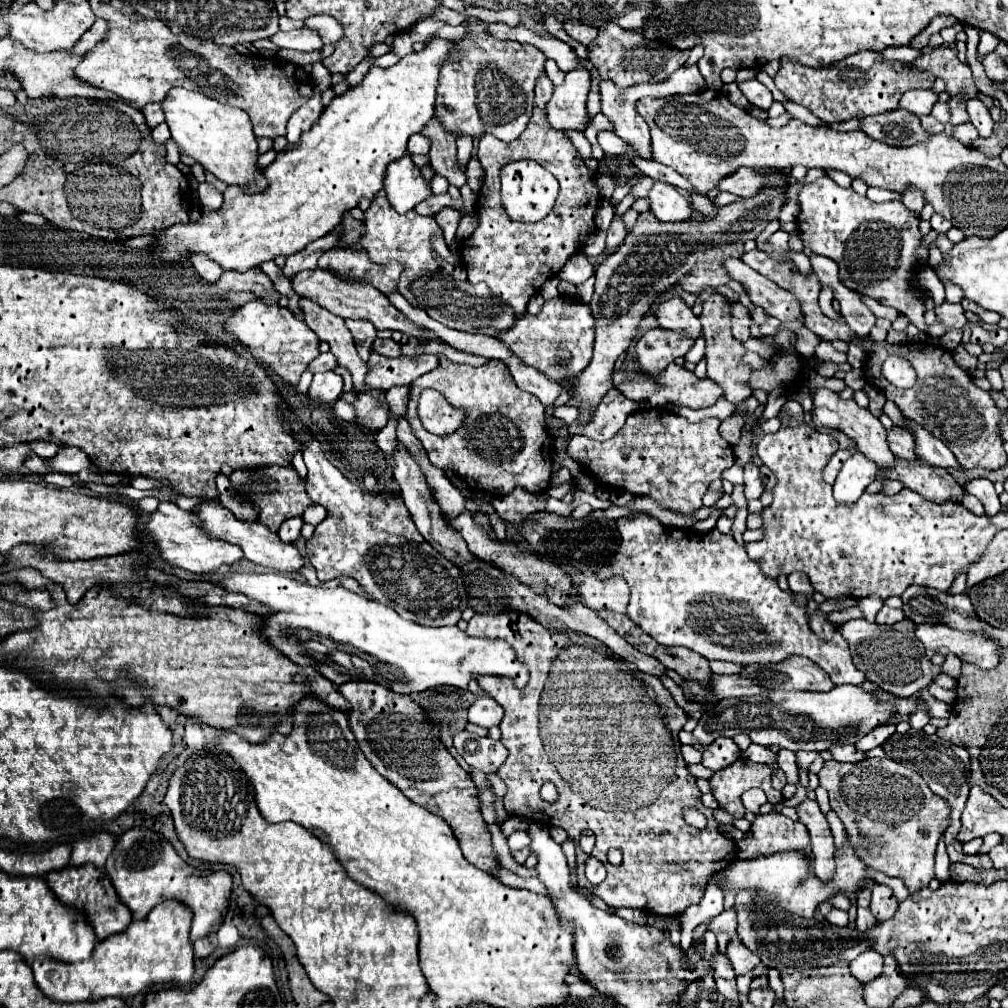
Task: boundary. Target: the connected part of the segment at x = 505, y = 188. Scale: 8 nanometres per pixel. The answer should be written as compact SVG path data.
M518 160L502 168L502 202L512 220L518 222L542 220L552 210L556 196L558 196L558 180L548 170L544 170L538 162Z

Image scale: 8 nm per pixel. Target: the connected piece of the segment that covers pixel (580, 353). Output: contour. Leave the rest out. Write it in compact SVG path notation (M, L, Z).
M564 298L546 300L538 314L524 314L516 320L516 326L502 334L502 342L528 366L538 368L550 380L562 382L578 376L592 358L592 346L596 336L596 322L590 306L584 302L566 302Z

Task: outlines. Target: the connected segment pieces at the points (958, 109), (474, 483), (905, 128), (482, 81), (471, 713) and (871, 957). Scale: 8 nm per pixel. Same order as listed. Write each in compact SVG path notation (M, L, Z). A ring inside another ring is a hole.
M954 96L954 98L948 102L948 106L950 106L950 114L952 114L950 122L952 122L954 126L956 126L956 124L970 122L968 112L966 112L966 102L964 102L964 96Z
M446 356L438 358L440 366L436 366L436 370L412 382L406 414L406 420L412 424L412 430L428 452L430 462L442 470L452 468L472 492L502 496L512 492L516 486L522 486L528 492L544 492L550 486L548 476L552 468L550 436L542 402L514 384L506 364L500 360L490 360L490 364L472 368L466 364L454 364ZM426 388L438 390L452 406L468 412L466 422L452 436L434 436L422 428L416 402L420 390Z
M902 108L880 116L862 118L862 132L888 146L912 146L930 138L930 134L922 130L920 118Z
M486 22L466 24L466 36L456 42L456 50L458 52L452 52L448 62L444 62L444 70L440 70L440 86L436 90L436 116L452 134L460 132L474 138L492 130L498 132L502 142L516 140L530 122L534 108L534 82L540 74L544 74L546 56L532 44L492 38L486 32Z
M480 696L468 710L468 720L476 726L482 728L492 728L498 726L502 720L502 708L496 700L492 700L490 696Z
M866 950L856 960L850 962L850 970L862 984L868 984L882 974L882 964L884 958L876 950Z

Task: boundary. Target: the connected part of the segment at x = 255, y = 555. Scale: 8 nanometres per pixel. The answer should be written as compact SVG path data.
M204 500L200 504L200 510L196 512L196 516L202 520L206 532L212 536L212 538L222 538L230 544L238 544L242 550L244 550L244 556L254 562L254 564L260 564L260 566L266 566L266 568L272 568L272 570L278 570L278 572L300 572L300 568L304 566L304 558L300 556L300 552L296 550L294 544L286 544L280 540L280 536L272 530L268 530L264 524L260 522L254 522L254 524L248 524L248 522L242 522L238 520L228 508L224 508L218 500Z

